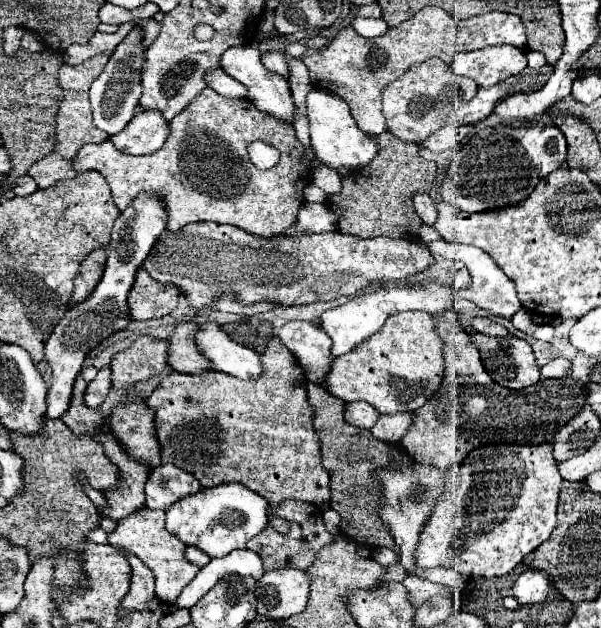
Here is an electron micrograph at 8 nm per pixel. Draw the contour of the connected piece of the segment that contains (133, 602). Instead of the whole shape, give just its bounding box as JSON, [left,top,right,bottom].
[120,549,156,611]

